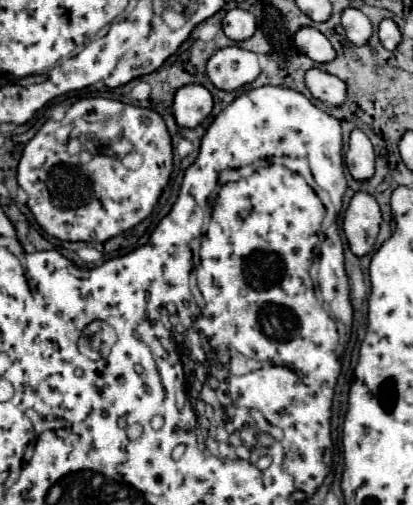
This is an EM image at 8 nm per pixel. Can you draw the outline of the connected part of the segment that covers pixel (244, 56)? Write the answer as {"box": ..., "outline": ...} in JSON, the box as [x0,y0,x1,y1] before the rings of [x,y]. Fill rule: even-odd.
{"box":[207,46,261,92],"outline":[[[237,46],[217,50],[207,62],[207,74],[217,90],[233,92],[245,84],[251,84],[261,72],[259,58],[249,50],[237,50]]]}

